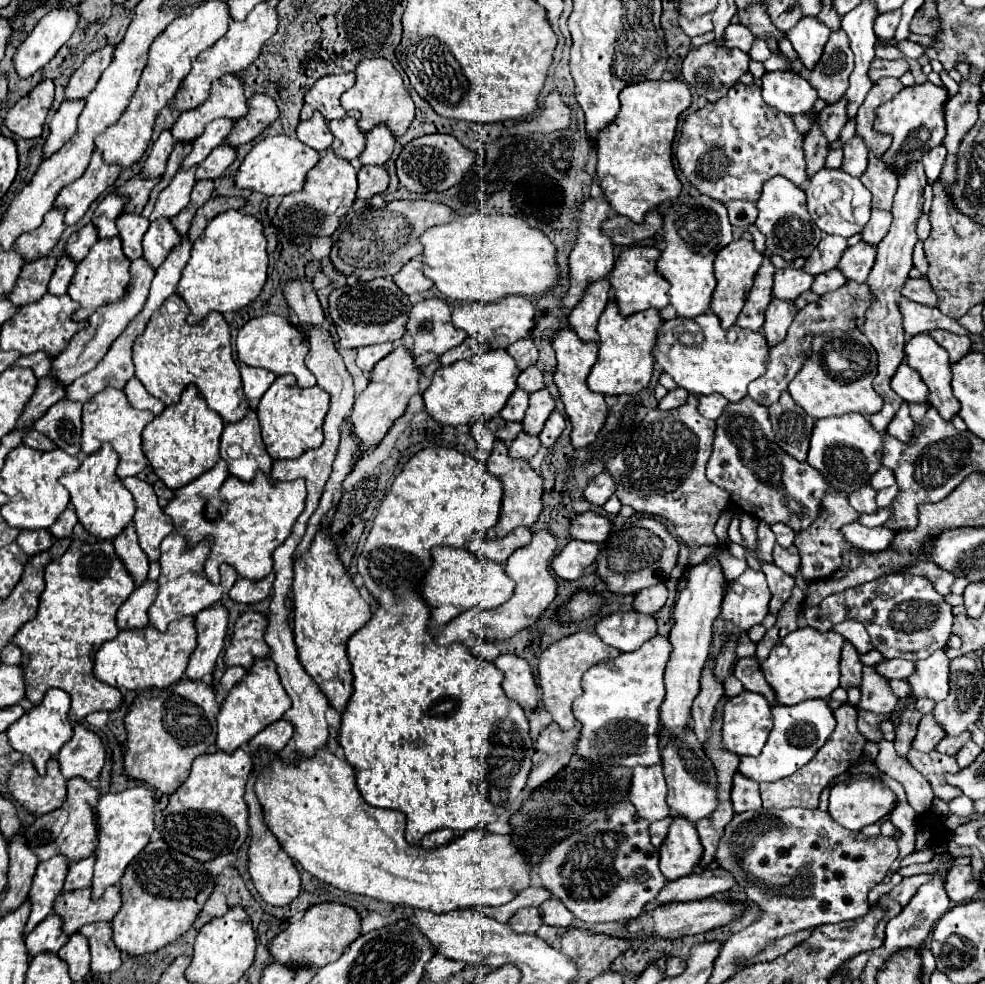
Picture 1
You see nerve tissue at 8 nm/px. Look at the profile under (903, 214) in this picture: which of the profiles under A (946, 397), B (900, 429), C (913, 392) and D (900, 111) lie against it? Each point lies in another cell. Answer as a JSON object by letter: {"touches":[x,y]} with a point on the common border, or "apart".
{"A":{"touches":[903,348]},"B":{"touches":[892,416]},"C":{"touches":[890,382]},"D":{"touches":[909,163]}}

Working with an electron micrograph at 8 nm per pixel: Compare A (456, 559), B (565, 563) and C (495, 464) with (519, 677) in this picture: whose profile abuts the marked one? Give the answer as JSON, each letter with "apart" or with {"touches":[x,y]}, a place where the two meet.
{"A":"apart","B":"apart","C":"apart"}

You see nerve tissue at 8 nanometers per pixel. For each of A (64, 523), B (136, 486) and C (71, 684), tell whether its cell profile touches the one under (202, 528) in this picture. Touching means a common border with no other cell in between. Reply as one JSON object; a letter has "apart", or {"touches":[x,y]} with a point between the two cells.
{"A":"apart","B":{"touches":[169,519]},"C":"apart"}

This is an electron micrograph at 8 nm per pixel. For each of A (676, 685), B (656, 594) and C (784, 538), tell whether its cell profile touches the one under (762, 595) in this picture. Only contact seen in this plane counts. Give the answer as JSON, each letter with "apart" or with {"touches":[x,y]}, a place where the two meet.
{"A":{"touches":[721,601]},"B":"apart","C":"apart"}

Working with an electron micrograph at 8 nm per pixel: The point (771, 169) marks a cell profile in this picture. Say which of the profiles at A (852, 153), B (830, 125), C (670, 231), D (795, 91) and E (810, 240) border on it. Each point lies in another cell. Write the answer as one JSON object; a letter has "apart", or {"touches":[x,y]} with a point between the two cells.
{"A":"apart","B":"apart","C":{"touches":[713,197]},"D":{"touches":[773,106]},"E":{"touches":[773,177]}}

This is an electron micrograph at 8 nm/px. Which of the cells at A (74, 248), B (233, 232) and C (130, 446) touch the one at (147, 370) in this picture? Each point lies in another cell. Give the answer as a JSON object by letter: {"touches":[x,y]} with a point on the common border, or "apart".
{"A":"apart","B":{"touches":[187,309]},"C":{"touches":[135,407]}}

